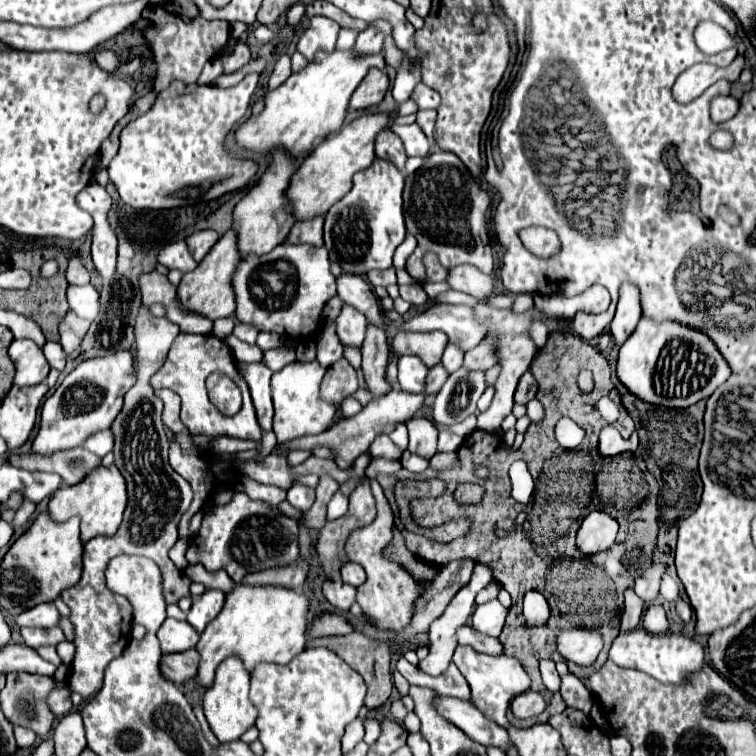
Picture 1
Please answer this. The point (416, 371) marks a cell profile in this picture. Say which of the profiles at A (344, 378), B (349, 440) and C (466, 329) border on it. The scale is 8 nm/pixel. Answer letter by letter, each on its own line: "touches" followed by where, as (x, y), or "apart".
A: apart
B: touches (408, 391)
C: apart

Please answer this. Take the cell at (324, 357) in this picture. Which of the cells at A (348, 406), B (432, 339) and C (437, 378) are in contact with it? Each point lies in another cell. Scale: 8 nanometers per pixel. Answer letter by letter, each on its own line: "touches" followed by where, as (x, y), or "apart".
A: apart
B: apart
C: apart

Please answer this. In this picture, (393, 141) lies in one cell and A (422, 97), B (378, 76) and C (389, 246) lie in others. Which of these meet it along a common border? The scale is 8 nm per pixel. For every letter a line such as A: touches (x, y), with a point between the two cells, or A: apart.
A: apart
B: apart
C: touches (391, 163)

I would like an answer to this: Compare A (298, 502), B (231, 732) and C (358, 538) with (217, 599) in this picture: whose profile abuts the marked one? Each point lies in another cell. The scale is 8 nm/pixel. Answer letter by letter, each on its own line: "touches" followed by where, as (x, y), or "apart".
A: apart
B: apart
C: apart

